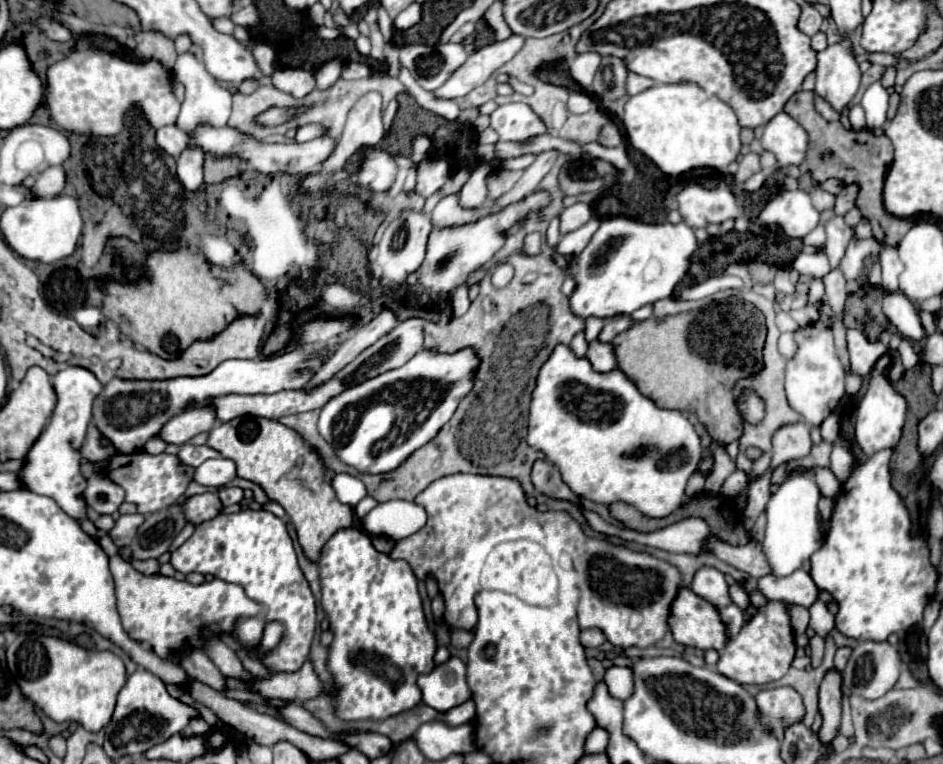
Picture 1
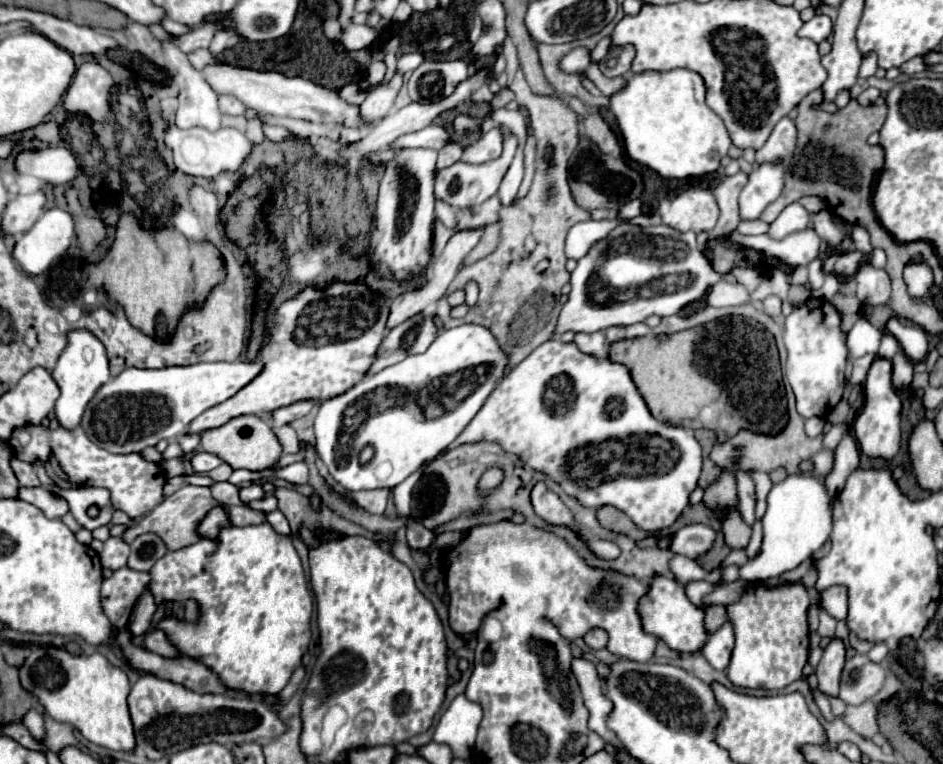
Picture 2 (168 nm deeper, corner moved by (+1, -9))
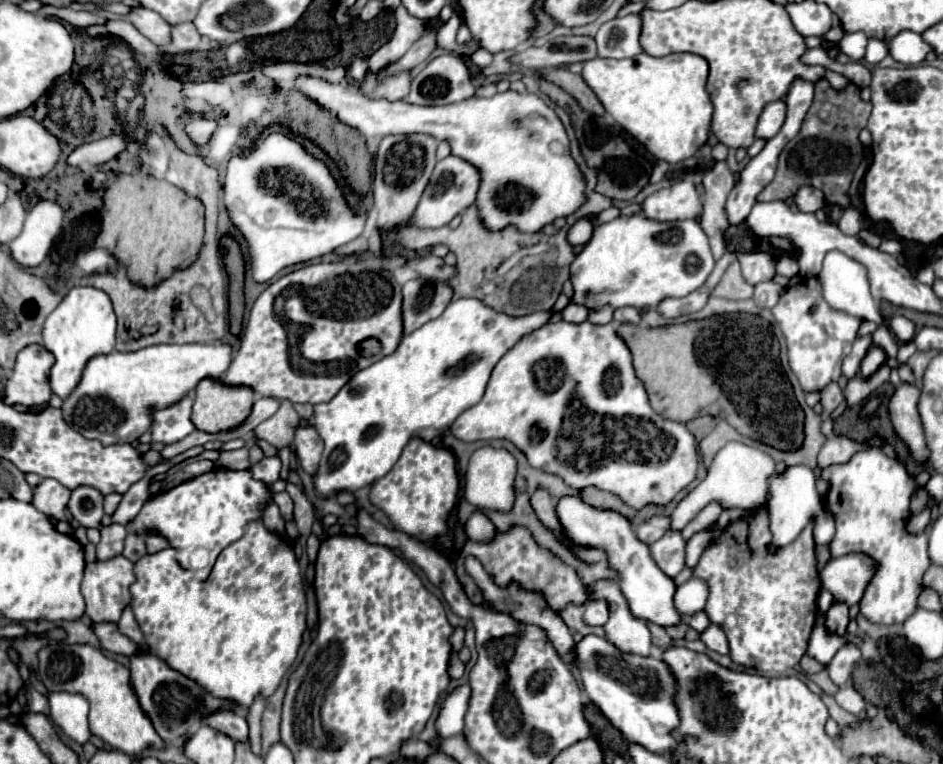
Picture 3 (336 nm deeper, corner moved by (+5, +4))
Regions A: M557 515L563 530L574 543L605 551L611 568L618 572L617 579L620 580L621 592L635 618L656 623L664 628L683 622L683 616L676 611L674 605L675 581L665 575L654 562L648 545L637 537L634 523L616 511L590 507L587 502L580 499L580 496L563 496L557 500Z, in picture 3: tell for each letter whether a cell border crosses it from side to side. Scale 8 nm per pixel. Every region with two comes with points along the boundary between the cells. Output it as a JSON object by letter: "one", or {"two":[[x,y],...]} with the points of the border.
{"A":"one"}

